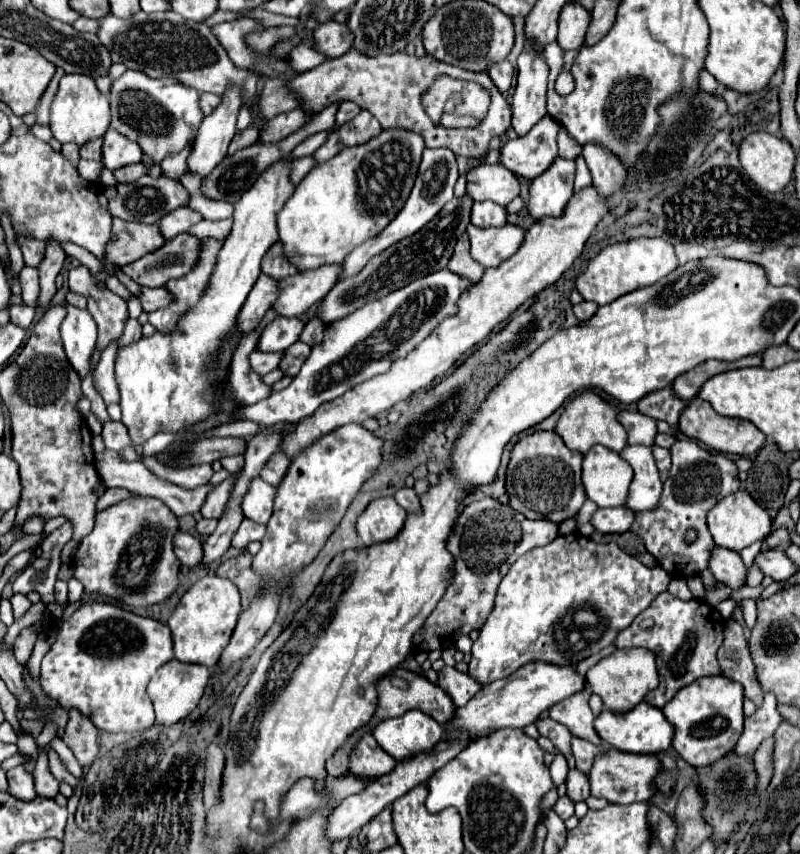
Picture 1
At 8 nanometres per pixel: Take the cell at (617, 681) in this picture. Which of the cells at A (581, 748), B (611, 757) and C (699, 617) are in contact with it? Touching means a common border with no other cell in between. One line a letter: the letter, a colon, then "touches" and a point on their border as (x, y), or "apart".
A: apart
B: apart
C: touches (655, 664)

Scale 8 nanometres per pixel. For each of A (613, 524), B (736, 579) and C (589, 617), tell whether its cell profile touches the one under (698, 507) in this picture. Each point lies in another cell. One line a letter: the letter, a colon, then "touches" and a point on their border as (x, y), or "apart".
A: touches (632, 521)
B: touches (710, 555)
C: touches (665, 570)

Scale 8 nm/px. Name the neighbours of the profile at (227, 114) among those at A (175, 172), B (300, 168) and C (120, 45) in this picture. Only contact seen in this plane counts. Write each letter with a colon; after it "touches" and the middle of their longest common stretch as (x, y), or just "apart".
A: touches (187, 155)
B: apart
C: touches (239, 87)

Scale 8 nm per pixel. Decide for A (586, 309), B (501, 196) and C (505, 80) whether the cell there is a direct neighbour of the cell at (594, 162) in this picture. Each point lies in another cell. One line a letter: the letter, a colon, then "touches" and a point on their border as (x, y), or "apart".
A: apart
B: apart
C: apart

